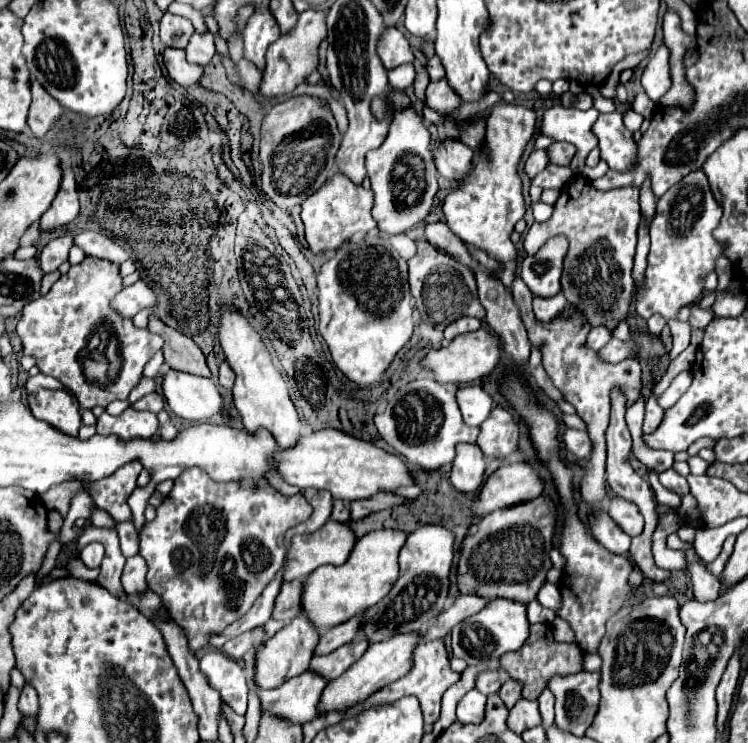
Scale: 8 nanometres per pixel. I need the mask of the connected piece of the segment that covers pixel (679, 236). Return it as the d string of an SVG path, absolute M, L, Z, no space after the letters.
M693 171L671 187L659 201L651 221L651 251L643 285L635 295L635 311L648 320L655 313L675 319L677 311L701 297L701 277L715 269L715 259L723 255L721 243L713 239L713 227L721 219L721 205L713 199L703 171Z

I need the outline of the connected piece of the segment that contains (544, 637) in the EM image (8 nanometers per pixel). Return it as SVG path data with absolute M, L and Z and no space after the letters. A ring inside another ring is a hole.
M531 625L531 635L521 647L521 651L503 655L499 665L507 675L523 685L523 697L525 699L537 699L541 691L547 687L549 679L555 675L571 675L583 671L583 659L581 651L575 643L557 643L553 639L549 625Z

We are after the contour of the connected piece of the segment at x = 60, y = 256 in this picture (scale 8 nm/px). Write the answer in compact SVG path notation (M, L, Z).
M63 235L63 237L49 241L39 253L39 265L43 273L55 271L67 259L71 245L73 245L73 235Z

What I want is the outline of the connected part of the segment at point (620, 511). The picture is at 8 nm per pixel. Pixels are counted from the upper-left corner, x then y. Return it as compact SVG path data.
M615 497L611 503L609 503L609 515L613 517L613 521L629 535L629 537L635 537L643 531L643 517L641 513L637 511L637 505L635 503L629 503L629 501L623 501L619 497Z

